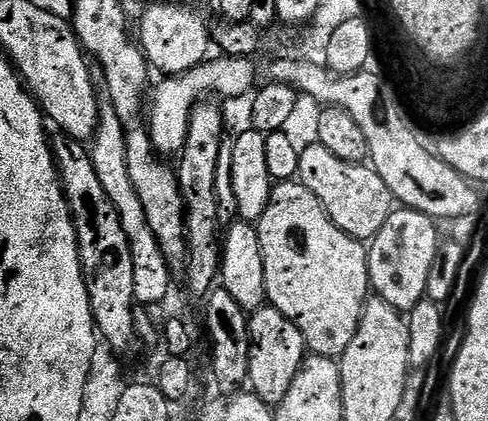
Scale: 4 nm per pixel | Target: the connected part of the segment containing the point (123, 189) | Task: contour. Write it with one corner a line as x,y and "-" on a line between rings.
109,102
99,105
97,131
92,139
90,153
96,176
99,177
104,192
107,193
120,216
125,235
128,236
129,246
132,248
133,271
135,273
134,299
139,305
148,308
153,307
152,304
161,305
172,288
172,284
170,284
171,267
163,255
158,238
148,227
143,206
132,186
127,168
125,130
122,121
116,114
115,106

